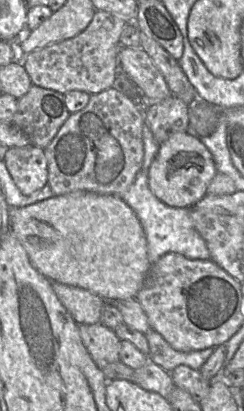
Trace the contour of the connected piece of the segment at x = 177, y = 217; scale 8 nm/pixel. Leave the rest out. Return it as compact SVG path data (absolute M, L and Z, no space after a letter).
M146 124L143 127L142 139L144 144L142 167L132 185L121 198L132 208L143 227L147 239L147 254L150 264L152 265L167 253L178 253L192 260L210 259L206 242L194 227L191 208L170 207L150 191L148 172L152 161L158 153L160 144L155 140Z

